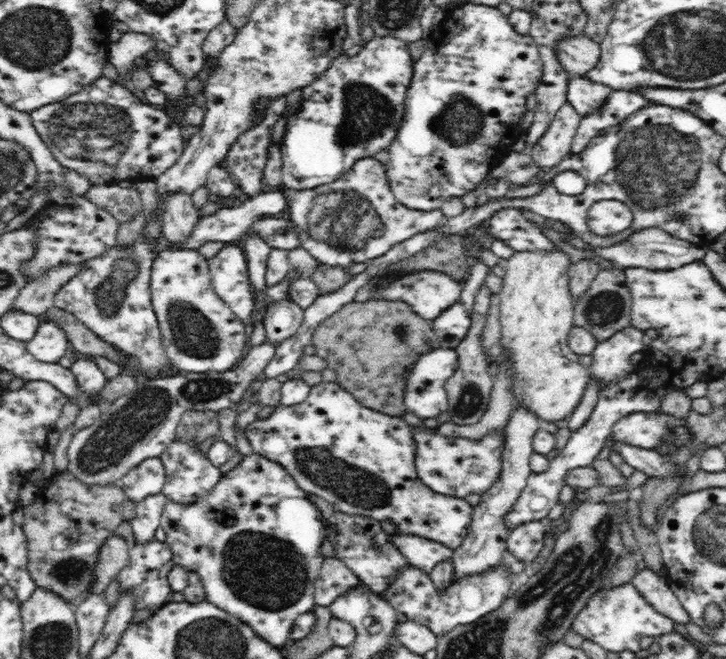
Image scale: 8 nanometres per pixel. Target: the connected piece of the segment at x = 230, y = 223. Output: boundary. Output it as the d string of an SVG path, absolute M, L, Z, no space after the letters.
M275 189L254 196L252 199L241 200L235 207L223 207L212 216L199 218L198 224L194 226L190 238L184 244L169 244L168 249L197 250L206 242L224 242L230 244L234 240L239 240L245 236L251 224L266 216L273 216L281 213L287 206L286 196L282 189Z

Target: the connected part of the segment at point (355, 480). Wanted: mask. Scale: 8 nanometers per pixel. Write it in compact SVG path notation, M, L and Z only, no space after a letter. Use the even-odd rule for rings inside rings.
M324 382L311 387L307 399L300 404L293 404L292 406L278 405L273 412L265 419L256 419L250 423L244 431L244 436L249 440L253 452L265 456L268 460L279 464L284 470L296 481L296 484L305 490L311 497L320 496L326 502L329 502L335 512L342 512L350 516L369 516L374 520L390 520L396 524L397 529L402 534L409 534L410 536L419 536L420 538L435 541L452 548L453 550L459 548L468 534L471 525L473 507L464 499L454 498L453 496L440 495L434 492L428 486L422 483L416 467L414 466L414 458L416 456L416 443L412 439L412 427L402 419L402 417L376 412L371 408L366 408L360 405L352 393L342 388L336 382Z

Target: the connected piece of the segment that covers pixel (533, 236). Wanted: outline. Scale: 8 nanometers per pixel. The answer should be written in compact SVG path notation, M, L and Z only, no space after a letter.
M504 208L490 217L489 240L504 241L515 251L552 252L556 246L537 227L526 219L519 210Z

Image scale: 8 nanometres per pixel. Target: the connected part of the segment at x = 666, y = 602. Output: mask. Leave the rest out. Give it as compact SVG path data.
M645 568L637 572L631 584L658 613L676 623L688 624L692 622L690 615L684 611L678 597L672 593L672 590L666 584L665 578L662 578L658 573Z

